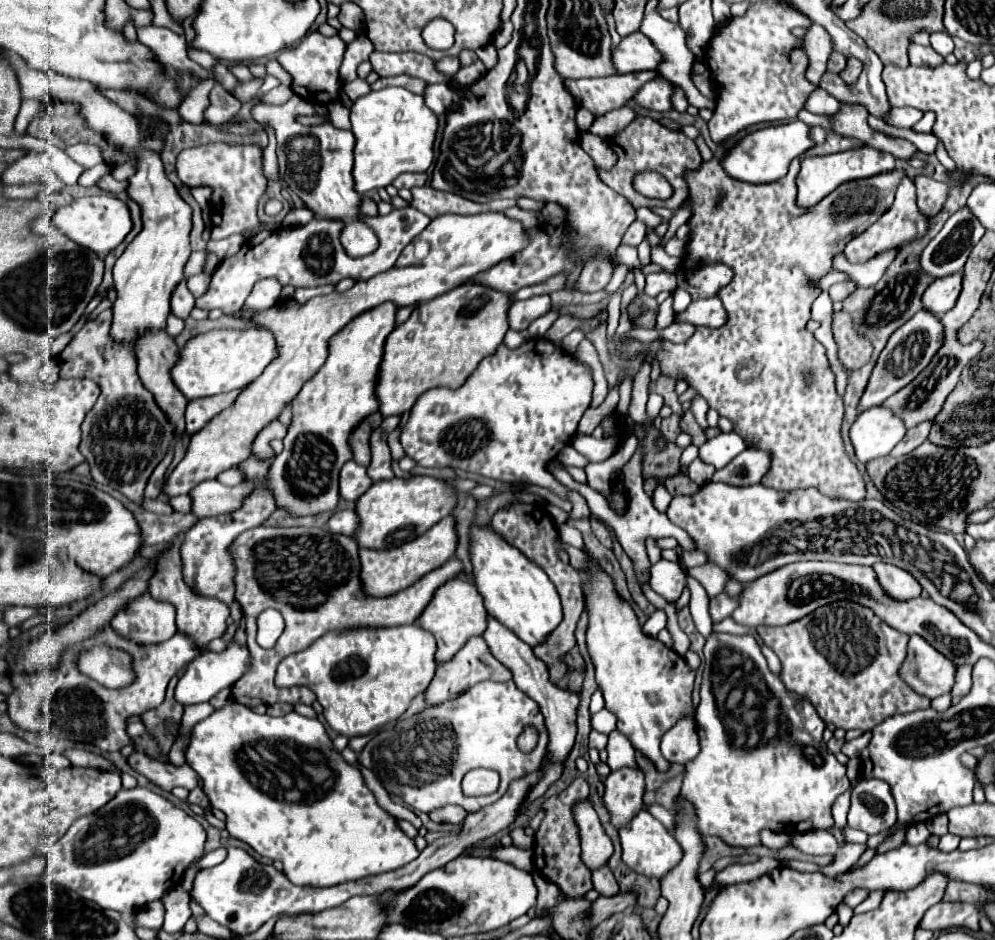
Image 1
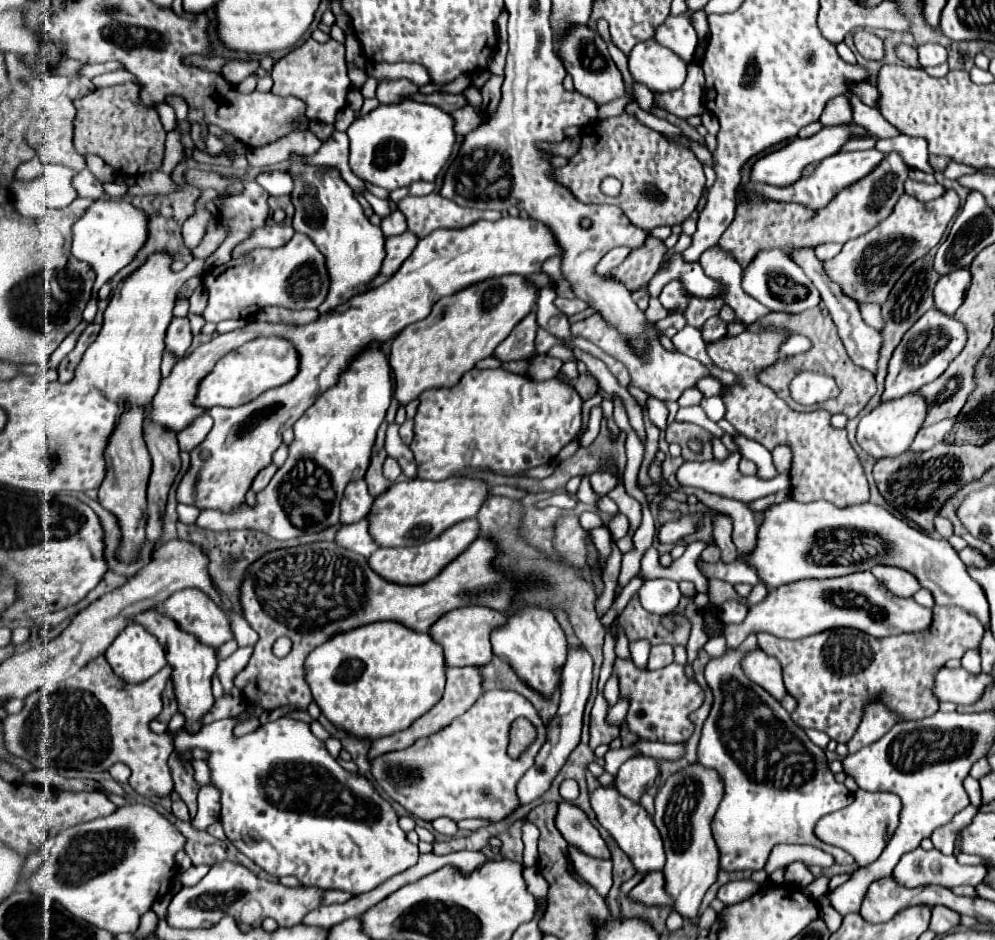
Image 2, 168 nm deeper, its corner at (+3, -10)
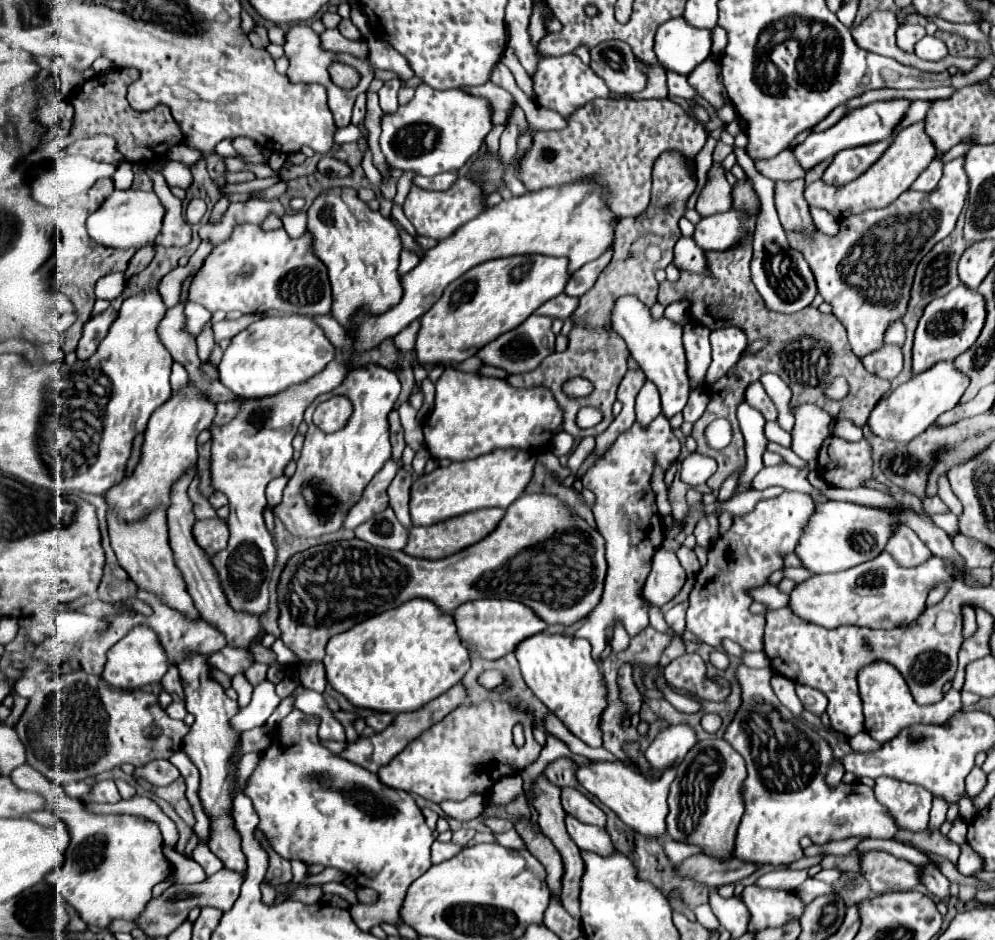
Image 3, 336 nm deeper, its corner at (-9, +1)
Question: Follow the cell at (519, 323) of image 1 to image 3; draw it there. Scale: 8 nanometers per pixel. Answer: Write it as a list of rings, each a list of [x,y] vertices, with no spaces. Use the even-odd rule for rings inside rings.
[[[533,314],[517,328],[501,334],[499,338],[495,338],[489,344],[485,344],[483,348],[479,348],[479,352],[475,356],[483,364],[493,366],[493,368],[501,368],[507,374],[525,374],[525,372],[535,370],[543,362],[543,358],[553,352],[553,348],[555,348],[555,334],[551,332],[551,318]]]

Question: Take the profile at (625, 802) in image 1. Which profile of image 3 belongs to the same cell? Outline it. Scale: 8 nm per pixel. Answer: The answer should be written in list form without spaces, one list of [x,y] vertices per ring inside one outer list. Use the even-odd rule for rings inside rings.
[[[675,724],[663,728],[651,746],[645,750],[647,760],[653,768],[665,770],[671,764],[679,764],[683,756],[697,744],[697,734],[689,724]]]

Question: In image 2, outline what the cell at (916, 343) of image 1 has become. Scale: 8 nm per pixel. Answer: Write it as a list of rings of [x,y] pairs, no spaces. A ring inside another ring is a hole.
[[[937,309],[927,311],[901,339],[897,349],[893,351],[893,357],[887,367],[887,377],[885,377],[885,391],[881,395],[881,401],[891,401],[909,393],[919,391],[923,385],[931,383],[941,375],[943,369],[959,355],[959,349],[965,345],[965,331],[959,321],[953,317],[947,317],[939,313]]]

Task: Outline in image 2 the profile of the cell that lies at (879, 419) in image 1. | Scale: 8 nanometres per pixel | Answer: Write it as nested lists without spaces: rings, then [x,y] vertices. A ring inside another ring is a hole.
[[[911,393],[899,399],[891,399],[885,403],[879,403],[869,415],[865,415],[859,425],[857,425],[857,443],[859,447],[871,455],[873,459],[883,459],[883,457],[897,457],[901,453],[905,453],[915,437],[915,433],[921,427],[923,415],[927,411],[927,403],[923,401],[923,397],[919,393]],[[883,417],[891,417],[889,423],[881,423]]]

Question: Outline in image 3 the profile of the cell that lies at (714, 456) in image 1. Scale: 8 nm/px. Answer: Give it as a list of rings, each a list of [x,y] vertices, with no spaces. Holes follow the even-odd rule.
[[[693,452],[681,462],[681,482],[685,482],[691,488],[701,486],[715,474],[715,470],[717,470],[717,464],[713,458]]]

